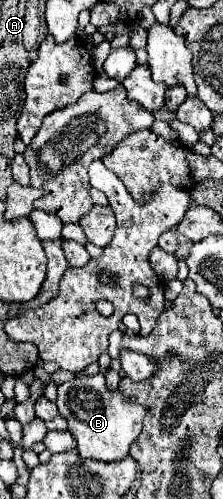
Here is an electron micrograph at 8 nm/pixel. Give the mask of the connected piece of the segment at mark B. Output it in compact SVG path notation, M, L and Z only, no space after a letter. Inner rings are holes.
M101 373L93 377L71 379L59 385L57 407L69 423L69 433L77 441L79 455L83 459L107 463L121 461L129 455L129 447L139 437L141 423L147 413L147 409L141 403L127 399L121 391L109 391L105 385L105 377Z

